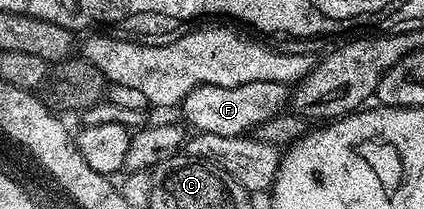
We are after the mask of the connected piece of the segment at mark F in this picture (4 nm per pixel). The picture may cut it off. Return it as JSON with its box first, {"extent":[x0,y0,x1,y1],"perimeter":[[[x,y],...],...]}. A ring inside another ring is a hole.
{"extent":[180,83,290,137],"perimeter":[[[246,83],[242,87],[214,87],[200,85],[185,101],[180,102],[183,120],[193,125],[196,133],[213,133],[242,137],[251,134],[266,119],[274,119],[290,105],[290,89],[285,83]]]}

